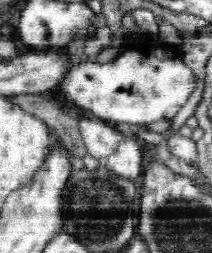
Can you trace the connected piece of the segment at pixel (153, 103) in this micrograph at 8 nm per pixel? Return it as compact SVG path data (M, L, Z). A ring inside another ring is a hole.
M126 48L112 60L99 59L97 61L80 62L70 75L63 79L61 92L66 95L74 106L83 108L87 115L103 121L124 122L130 124L152 124L158 120L171 120L186 104L192 92L196 90L196 76L180 57L159 53L144 56L133 54Z

